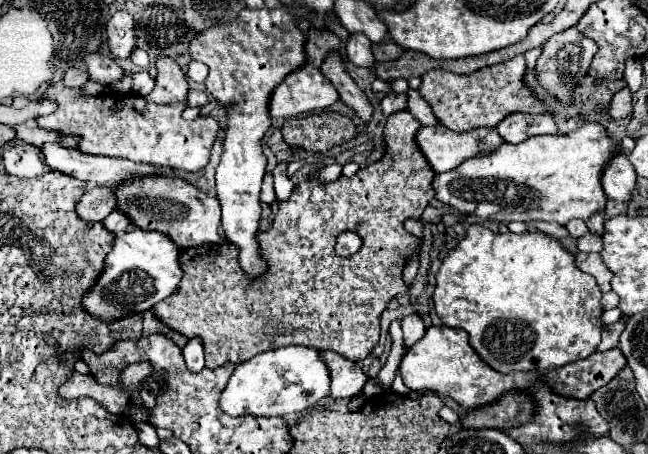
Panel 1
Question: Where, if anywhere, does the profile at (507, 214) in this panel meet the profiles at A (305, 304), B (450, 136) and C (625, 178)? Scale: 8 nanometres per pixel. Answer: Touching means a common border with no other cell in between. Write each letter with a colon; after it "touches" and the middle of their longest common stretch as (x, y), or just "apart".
A: touches (431, 186)
B: touches (467, 159)
C: touches (602, 171)

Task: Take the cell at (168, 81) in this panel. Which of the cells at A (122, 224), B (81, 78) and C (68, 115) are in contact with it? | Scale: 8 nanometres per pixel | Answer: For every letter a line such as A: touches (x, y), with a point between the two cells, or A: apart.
A: apart
B: apart
C: touches (163, 103)

